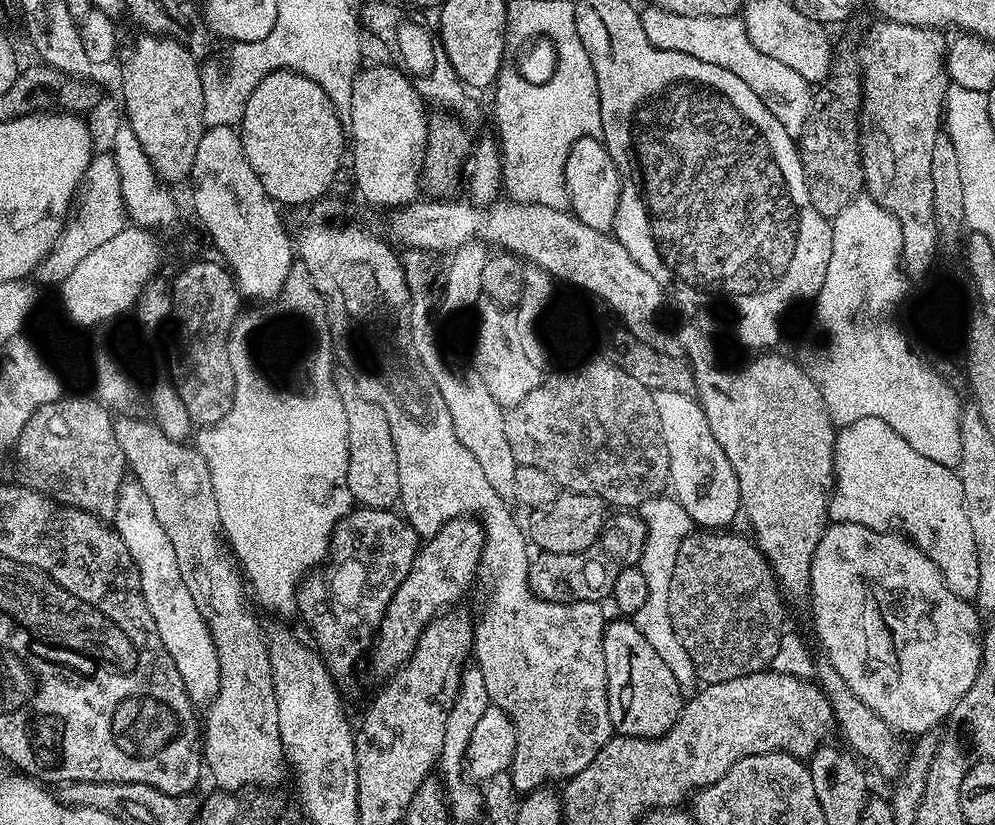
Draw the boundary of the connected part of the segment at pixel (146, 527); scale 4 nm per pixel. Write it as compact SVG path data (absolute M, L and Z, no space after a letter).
M126 482L120 488L114 527L122 542L126 542L130 558L134 558L146 606L154 618L162 646L170 654L182 678L188 697L196 706L211 704L220 685L216 647L208 623L202 618L202 614L198 614L198 606L194 606L194 598L190 598L190 590L186 590L186 582L182 582L174 546L170 543L170 538L166 538L166 530L162 530L158 518L154 518L154 506L150 506L150 498L146 498L146 490L142 490L140 484Z

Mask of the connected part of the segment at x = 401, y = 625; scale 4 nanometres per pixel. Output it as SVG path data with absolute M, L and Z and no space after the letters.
M461 518L451 520L445 528L440 530L436 536L431 537L417 552L414 562L410 566L410 574L398 586L398 590L392 596L392 601L380 623L380 631L376 633L376 639L370 649L370 661L372 668L383 678L391 678L408 663L414 650L418 646L418 638L422 638L422 630L432 620L435 620L441 612L459 605L464 596L464 591L471 586L472 580L477 579L480 566L480 555L484 552L484 537L486 528L479 524L476 518Z

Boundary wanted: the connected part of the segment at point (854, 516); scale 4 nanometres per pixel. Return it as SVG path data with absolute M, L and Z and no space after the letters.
M862 418L853 424L843 425L836 434L834 462L836 470L828 514L835 523L861 524L875 532L886 532L895 529L895 524L900 520L904 527L903 535L918 545L934 566L938 566L946 586L950 586L950 590L954 590L954 594L963 600L975 601L978 594L978 550L974 546L974 530L964 505L962 482L953 469L930 462L930 458L922 458L922 454L913 450L902 434L878 418Z

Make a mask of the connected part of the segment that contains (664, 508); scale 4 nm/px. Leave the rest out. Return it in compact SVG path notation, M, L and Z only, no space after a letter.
M661 494L654 500L648 500L640 505L638 515L646 526L646 546L642 550L642 558L639 568L642 574L646 574L646 603L642 610L638 610L634 617L634 623L638 630L642 630L642 638L654 646L655 652L662 657L678 678L680 691L685 694L692 694L697 691L698 681L694 662L690 662L690 654L686 654L686 646L678 642L678 634L674 634L674 626L670 622L670 610L668 609L668 591L670 590L670 574L674 574L674 558L678 554L678 546L687 536L692 535L694 525L690 514L671 495Z

